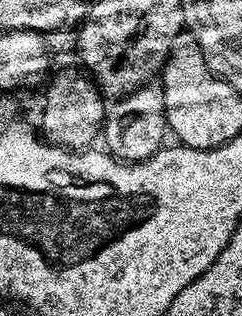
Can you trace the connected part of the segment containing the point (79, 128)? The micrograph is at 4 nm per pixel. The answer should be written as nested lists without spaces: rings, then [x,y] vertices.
[[[61,68],[48,77],[50,80],[45,88],[45,105],[41,108],[40,131],[44,139],[58,144],[60,148],[84,150],[94,143],[96,136],[98,139],[102,135],[107,100],[88,75],[77,76],[78,69],[74,68]]]

